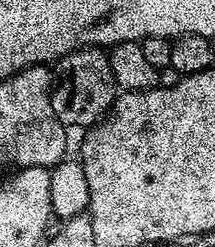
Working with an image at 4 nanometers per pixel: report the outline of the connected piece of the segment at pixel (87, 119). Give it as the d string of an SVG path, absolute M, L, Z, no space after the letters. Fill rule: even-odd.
M80 46L69 52L53 66L51 103L57 120L68 128L90 128L110 110L117 97L117 87L111 71L111 60L106 49Z

